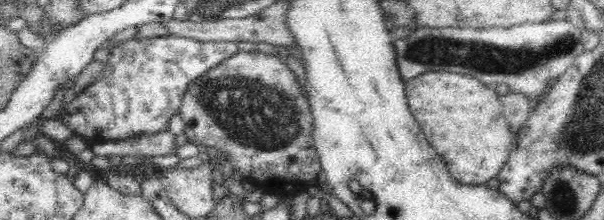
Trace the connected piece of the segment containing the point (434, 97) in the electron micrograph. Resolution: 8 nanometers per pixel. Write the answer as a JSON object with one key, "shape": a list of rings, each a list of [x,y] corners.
{"shape":[[[426,71],[405,82],[410,112],[414,115],[430,146],[444,158],[452,178],[462,184],[482,185],[494,178],[506,164],[514,134],[504,120],[503,106],[496,90],[491,90],[470,75],[448,71]]]}

